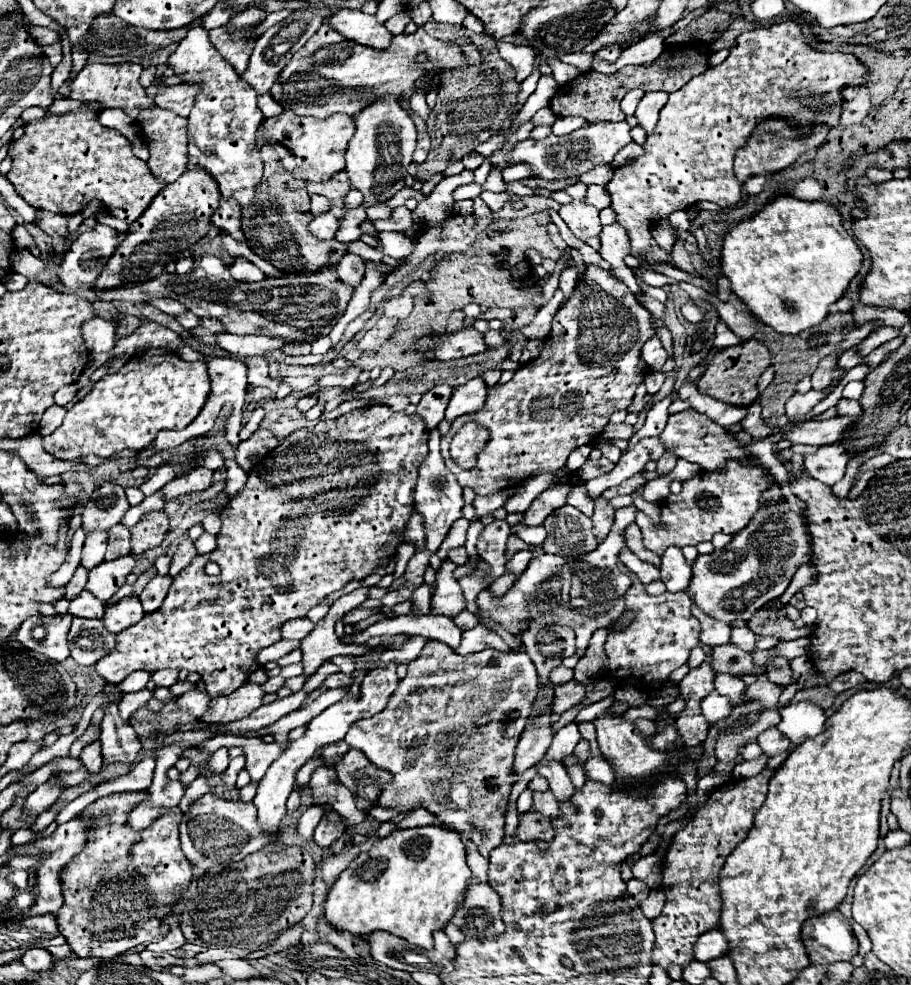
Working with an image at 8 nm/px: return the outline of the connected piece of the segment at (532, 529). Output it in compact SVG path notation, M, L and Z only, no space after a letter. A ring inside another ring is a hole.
M515 524L515 534L529 546L537 546L537 548L543 548L543 542L545 542L545 528L543 526L523 526L523 524Z

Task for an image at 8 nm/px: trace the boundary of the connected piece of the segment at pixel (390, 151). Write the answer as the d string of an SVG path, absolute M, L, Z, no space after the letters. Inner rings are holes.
M395 96L377 98L373 104L369 104L355 116L355 122L357 130L345 154L345 172L349 174L351 186L363 194L363 206L369 208L377 202L393 198L401 188L405 188L407 168L417 146L417 130Z

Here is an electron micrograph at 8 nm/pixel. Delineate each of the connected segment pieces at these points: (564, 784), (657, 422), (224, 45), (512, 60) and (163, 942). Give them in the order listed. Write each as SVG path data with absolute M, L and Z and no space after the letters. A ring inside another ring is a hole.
M541 758L541 762L537 762L535 768L537 768L537 774L547 778L549 788L553 790L553 794L557 796L559 802L567 800L573 794L575 788L573 788L571 778L569 778L569 774L567 774L567 770L565 770L565 766L561 762Z
M665 396L663 400L655 402L655 406L653 406L653 408L649 410L649 414L647 414L645 426L643 426L641 430L637 430L635 436L629 440L629 448L635 446L635 444L637 444L641 438L645 438L645 436L657 436L657 434L663 432L663 428L665 428L665 424L667 424L667 418L669 418L667 408L669 408L671 402L673 402L673 396Z
M221 26L221 28L215 28L209 32L209 40L217 48L217 52L221 56L225 56L225 60L229 60L233 64L233 68L241 74L241 72L245 72L245 68L249 64L249 56L253 52L257 32L253 26L249 32L241 32L241 36L233 36L231 32L227 32L225 26Z
M497 42L497 48L499 48L501 58L511 64L513 72L517 74L517 82L519 84L527 76L533 74L537 52L531 46L515 46L515 44L507 44L507 42Z
M175 926L175 928L171 928L163 938L151 942L151 944L147 946L147 950L155 952L155 954L163 954L163 952L171 952L171 950L175 950L175 948L181 948L183 944L185 944L183 932L181 932L179 926Z

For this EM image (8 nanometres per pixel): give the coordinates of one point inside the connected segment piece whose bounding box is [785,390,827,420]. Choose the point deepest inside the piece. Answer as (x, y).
(798, 405)

